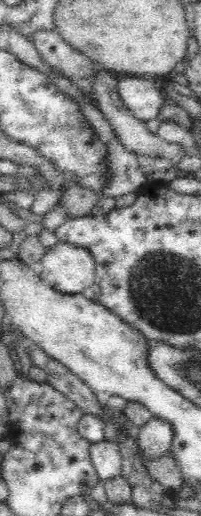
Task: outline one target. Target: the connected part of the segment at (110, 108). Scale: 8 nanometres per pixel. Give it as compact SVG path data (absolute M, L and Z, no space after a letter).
M108 70L99 71L97 75L91 77L93 80L93 97L98 101L97 107L103 112L103 116L108 120L113 132L119 136L120 143L126 151L149 157L170 160L172 163L180 162L184 159L184 151L181 144L171 144L161 139L156 133L150 133L146 123L136 119L131 112L124 106L117 91L118 80L113 72Z

